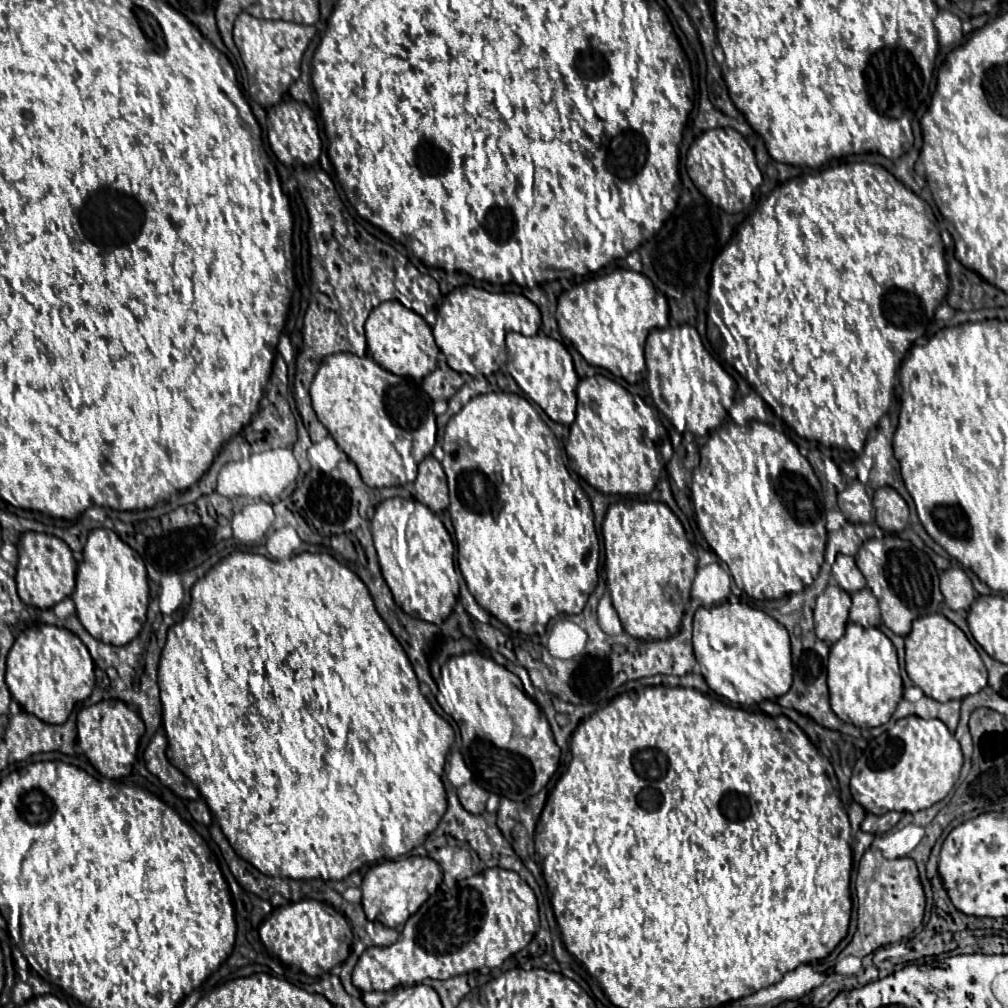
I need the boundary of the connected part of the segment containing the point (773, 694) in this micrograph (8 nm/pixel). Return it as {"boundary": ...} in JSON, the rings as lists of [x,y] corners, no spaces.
{"boundary":[[[741,602],[699,608],[693,620],[693,648],[709,688],[729,702],[751,706],[763,700],[777,700],[791,688],[793,662],[789,632],[763,610]]]}

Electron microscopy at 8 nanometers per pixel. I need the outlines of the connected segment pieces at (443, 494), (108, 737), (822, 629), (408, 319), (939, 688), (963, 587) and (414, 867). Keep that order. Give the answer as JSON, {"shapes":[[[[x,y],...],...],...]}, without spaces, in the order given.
{"shapes":[[[[427,456],[419,462],[419,474],[415,480],[415,498],[433,512],[441,512],[449,506],[447,478],[441,464],[433,456]]],[[[101,700],[77,714],[77,740],[83,754],[95,766],[95,770],[109,778],[119,780],[131,772],[135,762],[139,738],[145,732],[145,724],[135,710],[131,710],[121,700]]],[[[827,586],[825,592],[817,598],[815,634],[827,644],[837,642],[845,632],[845,624],[849,620],[849,608],[851,608],[851,596],[839,586]]],[[[381,302],[377,308],[373,308],[365,322],[365,334],[367,350],[381,368],[395,372],[397,376],[411,376],[415,380],[421,380],[435,370],[439,348],[433,340],[431,328],[419,314],[405,308],[401,302]]],[[[929,614],[921,616],[913,622],[913,630],[905,636],[905,670],[915,686],[919,686],[925,696],[937,700],[937,702],[949,702],[949,700],[961,700],[969,694],[977,694],[987,686],[987,668],[977,652],[977,648],[969,642],[969,638],[963,634],[961,628],[957,628],[953,622],[949,622],[943,614]]],[[[947,568],[939,576],[945,604],[951,610],[967,610],[975,600],[971,578],[961,568]]],[[[407,856],[399,860],[383,860],[369,869],[361,885],[361,905],[369,920],[377,920],[389,928],[397,928],[419,910],[419,906],[437,891],[443,882],[439,864],[423,856]]]]}

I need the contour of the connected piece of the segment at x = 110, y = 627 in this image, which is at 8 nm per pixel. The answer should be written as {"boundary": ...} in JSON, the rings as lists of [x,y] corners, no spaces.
{"boundary":[[[95,528],[89,532],[75,580],[77,586],[71,600],[75,602],[77,618],[93,638],[111,646],[123,646],[139,634],[149,604],[147,570],[143,558],[113,530]]]}

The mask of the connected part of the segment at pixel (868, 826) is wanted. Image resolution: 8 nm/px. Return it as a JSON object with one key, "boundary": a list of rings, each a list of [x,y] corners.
{"boundary":[[[896,811],[880,816],[867,813],[861,824],[861,830],[871,834],[884,834],[900,821],[901,816],[902,814]]]}

